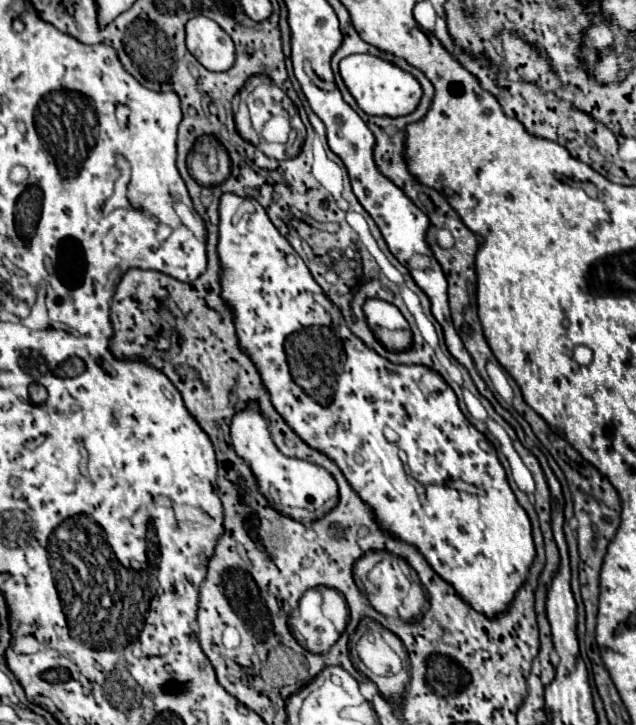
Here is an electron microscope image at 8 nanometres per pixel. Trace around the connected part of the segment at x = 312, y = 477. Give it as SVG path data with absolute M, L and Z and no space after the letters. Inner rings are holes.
M248 406L248 410L238 412L232 418L230 438L236 454L250 464L250 470L256 478L256 484L262 486L262 488L272 484L276 488L278 496L280 496L282 506L318 510L318 508L324 506L326 500L338 496L338 486L324 468L316 466L316 464L310 464L306 460L288 458L272 444L272 436L268 432L268 422L260 416L260 412L254 406Z

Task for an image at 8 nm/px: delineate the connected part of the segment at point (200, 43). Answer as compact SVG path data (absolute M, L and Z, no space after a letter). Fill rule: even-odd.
M194 16L188 20L186 48L212 72L224 72L234 64L234 44L230 36L206 16Z

